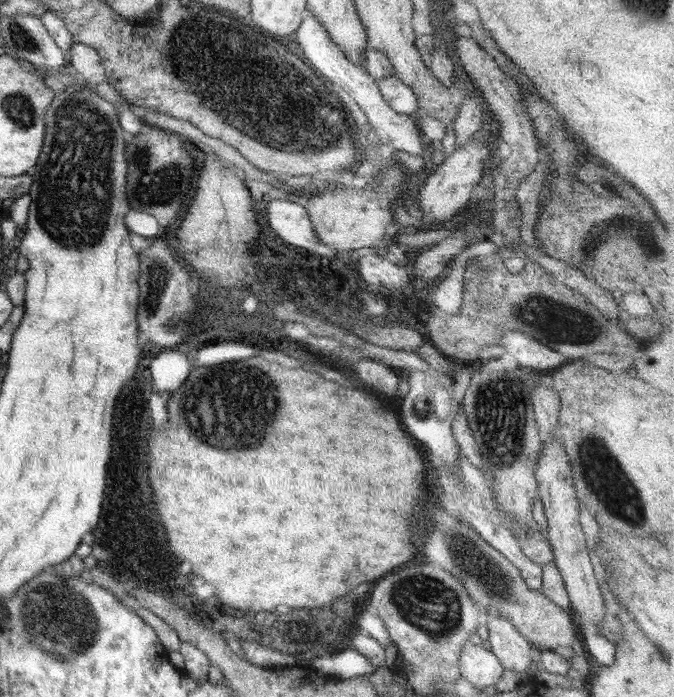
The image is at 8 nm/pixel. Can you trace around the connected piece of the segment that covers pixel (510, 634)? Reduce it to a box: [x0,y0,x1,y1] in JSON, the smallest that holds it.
[487,611,534,672]

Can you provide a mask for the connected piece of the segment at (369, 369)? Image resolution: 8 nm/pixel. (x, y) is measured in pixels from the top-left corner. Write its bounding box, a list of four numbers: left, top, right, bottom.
[356,359,401,397]

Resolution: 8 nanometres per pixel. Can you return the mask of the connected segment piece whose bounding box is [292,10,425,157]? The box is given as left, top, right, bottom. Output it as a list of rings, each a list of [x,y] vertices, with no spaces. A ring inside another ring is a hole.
[[[306,10],[304,20],[302,20],[296,32],[294,32],[292,46],[296,46],[300,50],[300,54],[304,52],[306,58],[312,60],[312,64],[314,64],[314,68],[318,72],[322,72],[332,82],[340,85],[359,104],[359,107],[364,110],[370,126],[372,126],[382,144],[389,145],[395,148],[395,150],[404,150],[404,152],[422,157],[425,149],[422,147],[421,139],[424,135],[419,130],[415,116],[394,112],[394,109],[382,96],[374,79],[358,63],[353,63],[332,42],[328,35],[327,30],[319,23],[319,20]]]

